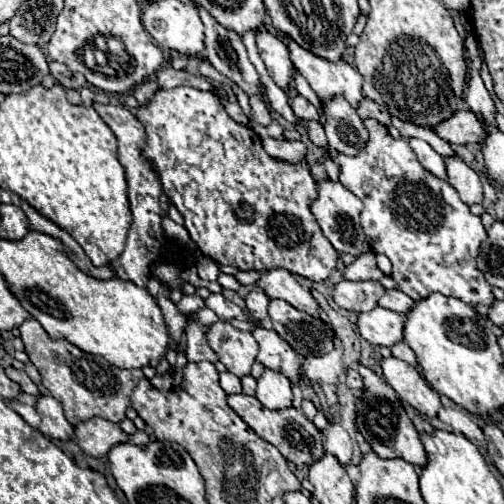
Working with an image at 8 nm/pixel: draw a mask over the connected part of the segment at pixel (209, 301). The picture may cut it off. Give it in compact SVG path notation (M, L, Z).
M210 294L210 298L206 298L206 306L210 310L214 310L218 314L220 320L232 320L232 318L238 318L238 320L252 320L248 314L244 314L236 304L228 302L224 296L220 294Z

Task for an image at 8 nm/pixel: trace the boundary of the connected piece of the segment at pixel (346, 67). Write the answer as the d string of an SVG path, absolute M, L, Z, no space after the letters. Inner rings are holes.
M286 38L286 46L290 50L290 60L296 70L308 80L312 90L322 100L332 98L334 94L342 94L354 108L358 106L362 98L362 76L356 68L352 68L346 60L332 62L316 56L296 44L292 38Z

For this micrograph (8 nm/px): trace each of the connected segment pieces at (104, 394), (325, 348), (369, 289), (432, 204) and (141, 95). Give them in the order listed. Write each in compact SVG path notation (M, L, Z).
M28 318L20 326L20 338L26 346L24 350L30 362L38 368L42 376L44 388L48 388L48 392L62 404L70 424L78 424L94 416L106 418L110 422L122 422L126 418L126 408L130 406L130 394L138 386L138 380L142 378L142 370L118 368L110 364L106 358L86 354L66 340L54 342L42 330L40 322L34 318Z
M270 300L272 328L304 358L322 356L334 350L334 330L320 318L296 310L284 300Z
M342 280L340 284L334 286L332 300L352 312L366 312L376 308L378 298L382 296L382 286L378 282L348 282Z
M366 118L364 126L370 134L366 146L356 156L338 154L334 164L340 168L340 182L362 200L364 210L360 214L360 224L368 238L368 244L374 252L384 254L392 262L392 278L398 288L408 294L412 300L426 298L430 292L440 292L444 296L454 296L464 300L470 306L494 304L492 286L484 280L482 272L476 268L476 256L480 244L486 240L486 230L478 216L474 216L468 206L460 200L454 186L440 180L432 172L428 172L410 150L406 138L394 140L386 126L382 126L374 118Z
M154 79L149 81L144 81L142 84L134 88L133 96L136 98L140 105L145 104L154 96L154 94L159 90L157 83Z

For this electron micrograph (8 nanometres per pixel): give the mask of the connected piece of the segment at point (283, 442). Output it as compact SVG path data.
M230 394L228 396L228 406L266 442L270 442L272 446L276 446L280 450L280 454L294 462L296 466L300 464L314 464L324 456L324 432L318 430L314 426L312 420L308 420L302 412L302 408L284 408L284 410L268 410L264 408L254 396L248 394Z

